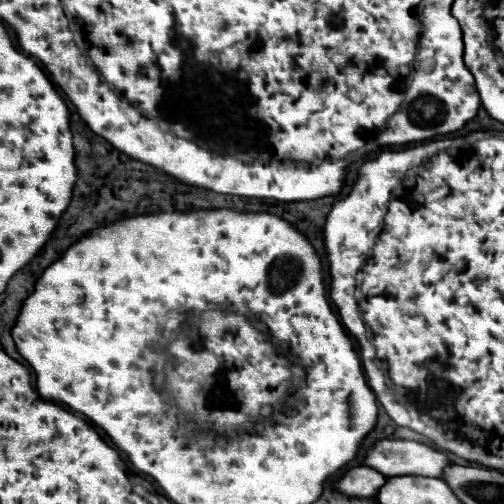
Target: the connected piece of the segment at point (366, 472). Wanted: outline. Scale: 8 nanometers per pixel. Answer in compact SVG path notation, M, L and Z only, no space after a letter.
M350 467L344 471L344 475L332 483L332 487L346 495L346 497L356 497L356 499L368 499L374 497L376 491L384 485L386 477L380 475L378 471L370 467Z

